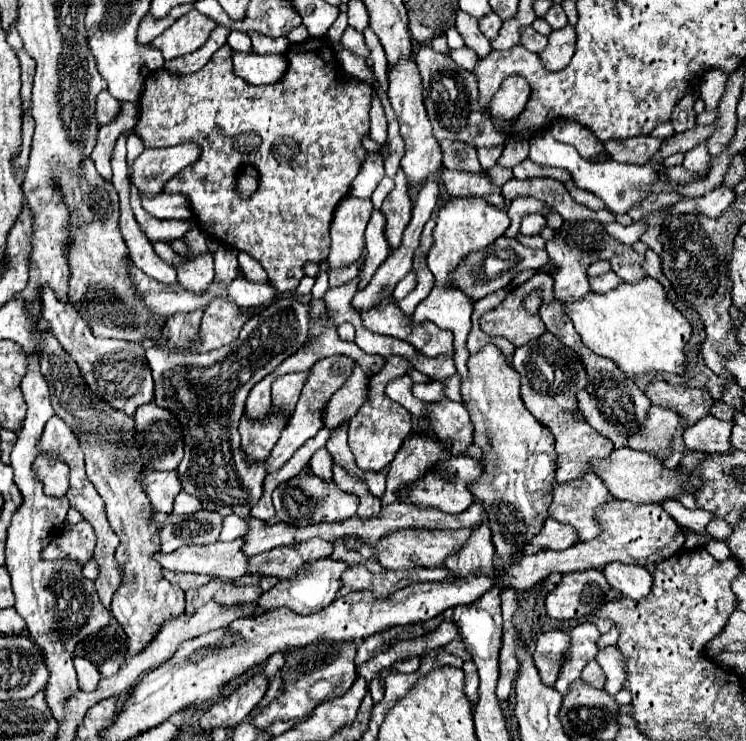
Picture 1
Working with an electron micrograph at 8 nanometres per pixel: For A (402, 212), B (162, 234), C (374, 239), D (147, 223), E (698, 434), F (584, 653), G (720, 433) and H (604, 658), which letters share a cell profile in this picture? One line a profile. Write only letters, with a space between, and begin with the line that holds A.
A
B D
C
E G
F
H

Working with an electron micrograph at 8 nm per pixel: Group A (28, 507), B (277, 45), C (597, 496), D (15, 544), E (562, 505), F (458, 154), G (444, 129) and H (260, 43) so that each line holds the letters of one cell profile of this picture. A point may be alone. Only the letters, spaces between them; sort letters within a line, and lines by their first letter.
A D
B H
C E
F
G

